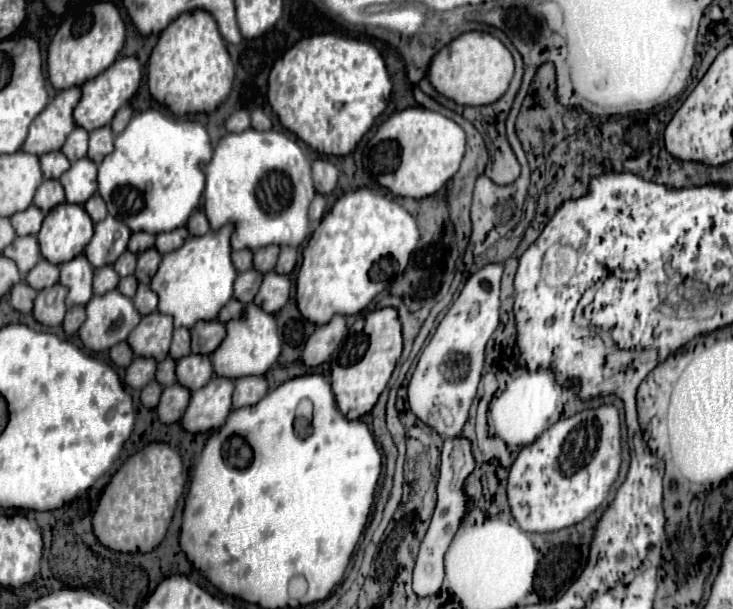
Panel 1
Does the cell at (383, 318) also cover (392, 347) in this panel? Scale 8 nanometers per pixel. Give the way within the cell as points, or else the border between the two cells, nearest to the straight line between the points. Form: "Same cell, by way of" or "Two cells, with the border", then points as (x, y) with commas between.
Same cell, by way of (395, 332)

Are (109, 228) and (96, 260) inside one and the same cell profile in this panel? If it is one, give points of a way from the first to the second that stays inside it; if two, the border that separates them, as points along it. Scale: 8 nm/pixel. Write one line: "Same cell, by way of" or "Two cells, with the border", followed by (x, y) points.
Same cell, by way of (97, 244)

